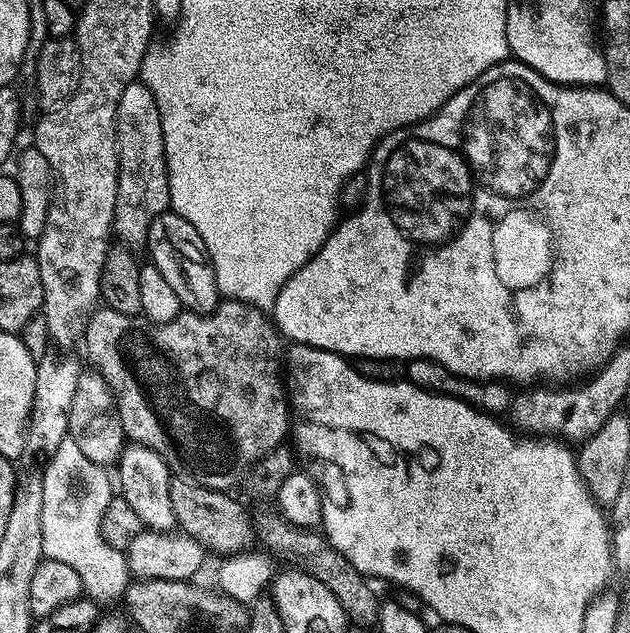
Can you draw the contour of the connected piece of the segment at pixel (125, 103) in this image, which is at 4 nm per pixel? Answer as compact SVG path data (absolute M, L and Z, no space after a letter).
M140 80L128 84L128 88L124 88L123 94L120 95L120 104L116 112L116 140L118 141L118 187L116 188L116 212L114 213L112 234L117 241L118 238L122 241L119 243L125 244L127 247L145 247L152 224L161 214L170 210L170 193L168 192L168 172L166 171L166 153L164 152L164 128L160 128L160 108L156 108L156 96L152 96L152 92L148 92L148 88Z

